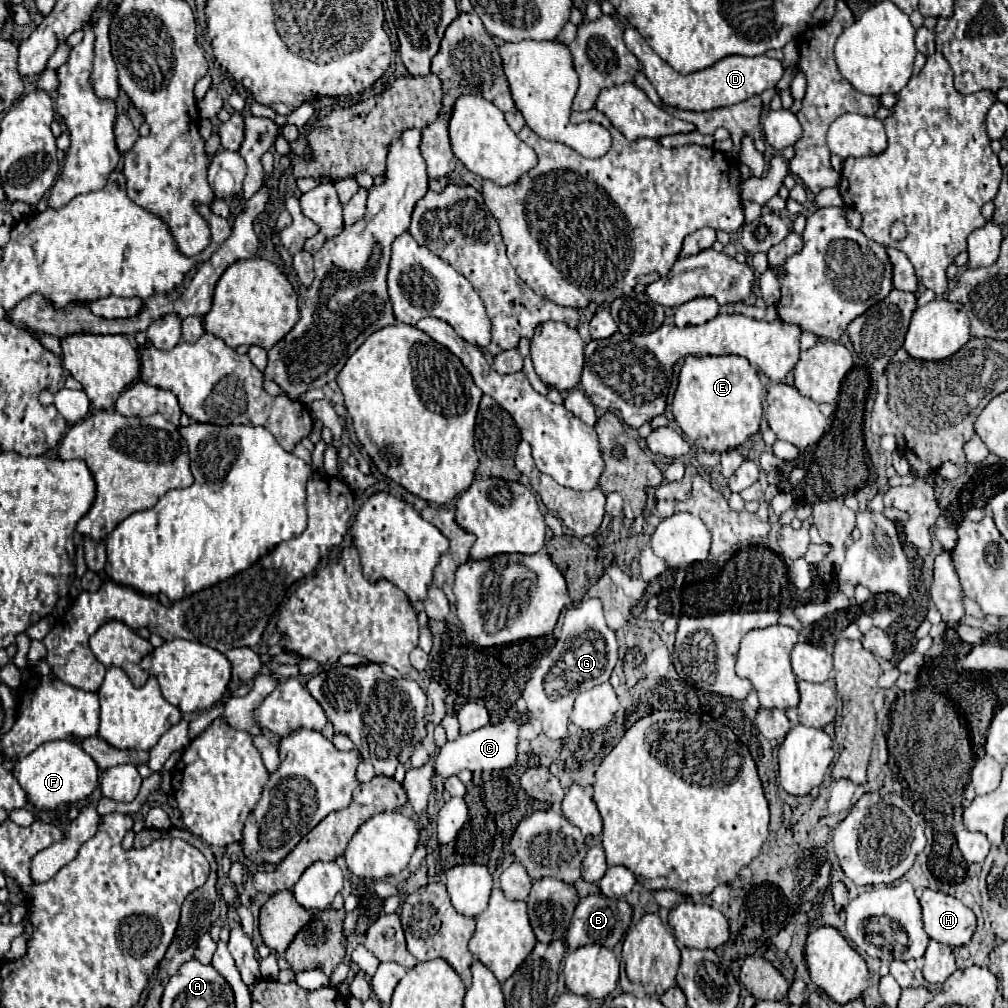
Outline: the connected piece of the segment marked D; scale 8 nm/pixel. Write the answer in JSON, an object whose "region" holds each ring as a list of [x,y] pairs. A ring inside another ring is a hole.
{"region":[[[628,26],[623,33],[623,40],[632,54],[644,64],[644,74],[656,88],[658,96],[664,104],[682,108],[682,110],[694,110],[694,112],[706,112],[722,106],[732,106],[742,100],[748,100],[754,94],[762,94],[768,88],[774,88],[776,82],[782,78],[782,64],[780,60],[772,60],[766,54],[760,56],[726,56],[718,60],[716,64],[692,72],[692,74],[678,74],[668,62],[664,62],[650,44],[640,36],[640,32],[632,26]]]}

